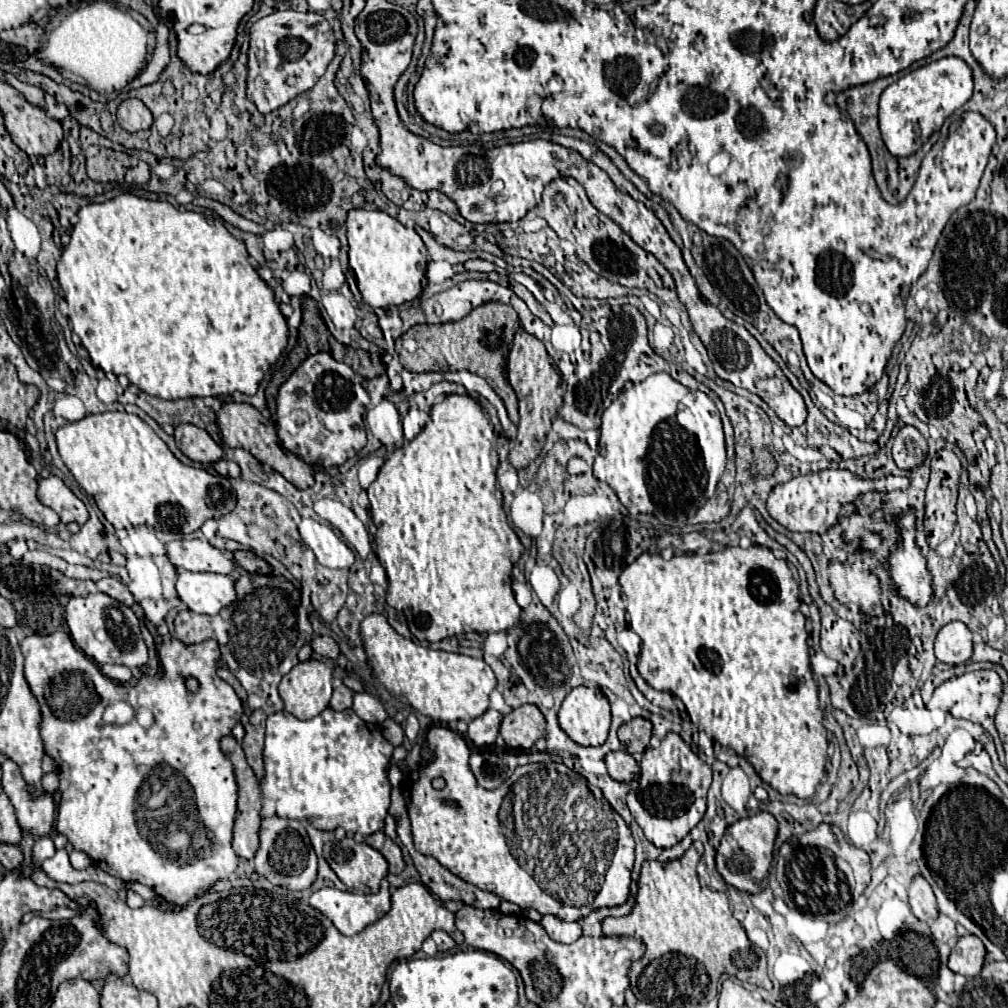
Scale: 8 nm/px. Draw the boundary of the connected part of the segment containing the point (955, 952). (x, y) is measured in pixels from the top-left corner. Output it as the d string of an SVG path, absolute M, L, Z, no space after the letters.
M966 933L964 937L958 939L956 947L952 949L950 959L948 959L948 967L954 973L966 975L966 977L976 977L982 971L984 957L986 957L984 943L976 935Z

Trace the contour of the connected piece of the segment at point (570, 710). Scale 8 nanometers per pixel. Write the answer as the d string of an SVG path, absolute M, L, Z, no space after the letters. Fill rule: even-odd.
M576 687L566 695L558 721L576 743L602 745L610 729L610 703L600 687Z

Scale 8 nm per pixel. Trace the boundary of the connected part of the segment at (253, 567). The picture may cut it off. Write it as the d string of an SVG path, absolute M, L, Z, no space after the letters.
M234 551L232 559L240 569L244 569L248 573L270 573L272 571L270 565L264 559L260 559L258 555L254 555L252 551Z

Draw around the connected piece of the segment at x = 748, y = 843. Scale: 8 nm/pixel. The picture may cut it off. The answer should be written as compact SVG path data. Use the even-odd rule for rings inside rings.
M758 813L754 817L746 817L730 825L716 853L716 867L722 879L728 885L736 887L738 891L746 891L746 893L764 891L768 885L768 871L772 865L776 833L778 833L778 821L770 813Z

